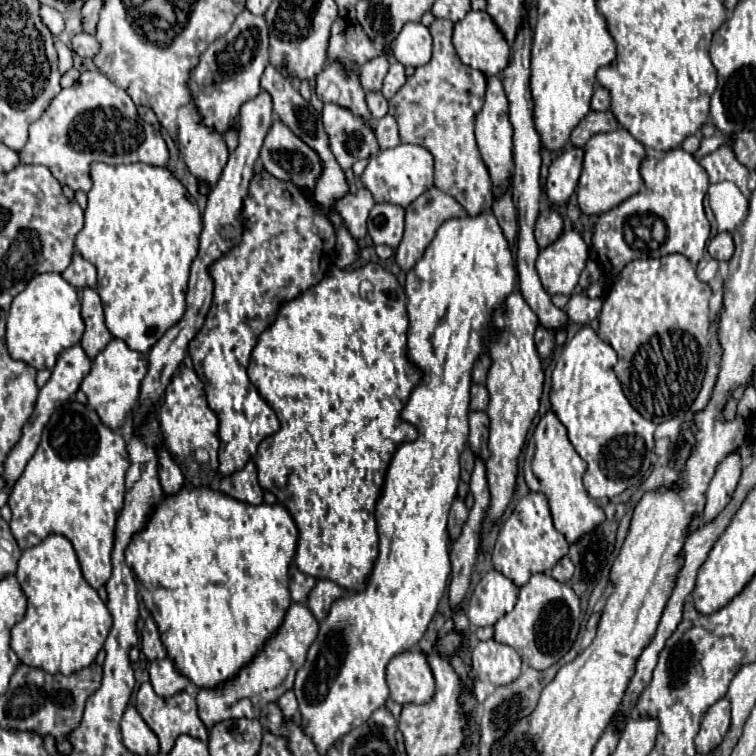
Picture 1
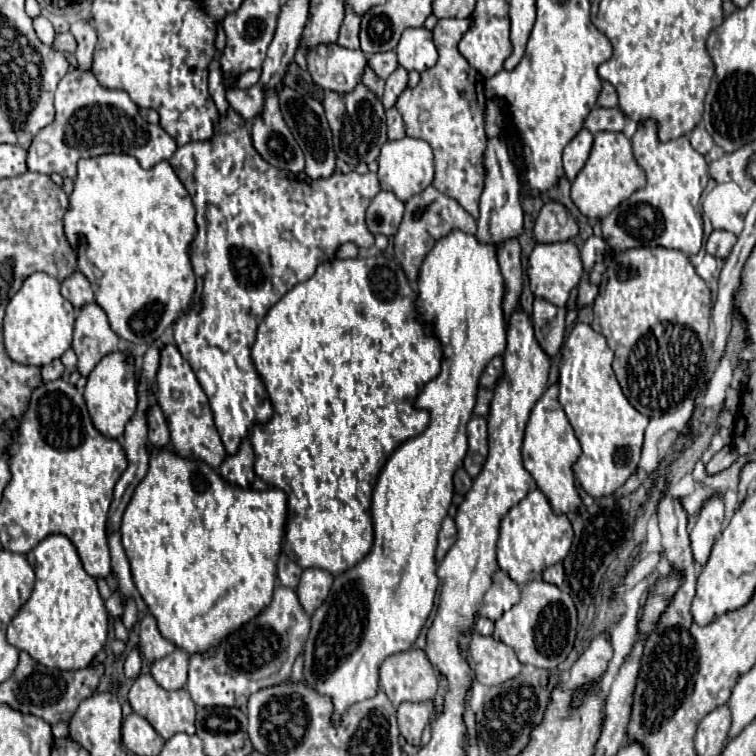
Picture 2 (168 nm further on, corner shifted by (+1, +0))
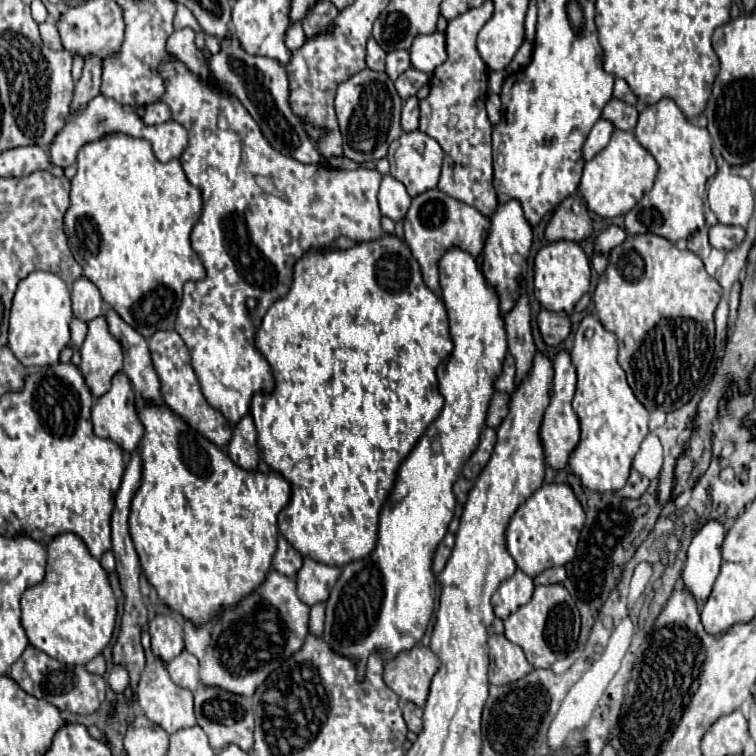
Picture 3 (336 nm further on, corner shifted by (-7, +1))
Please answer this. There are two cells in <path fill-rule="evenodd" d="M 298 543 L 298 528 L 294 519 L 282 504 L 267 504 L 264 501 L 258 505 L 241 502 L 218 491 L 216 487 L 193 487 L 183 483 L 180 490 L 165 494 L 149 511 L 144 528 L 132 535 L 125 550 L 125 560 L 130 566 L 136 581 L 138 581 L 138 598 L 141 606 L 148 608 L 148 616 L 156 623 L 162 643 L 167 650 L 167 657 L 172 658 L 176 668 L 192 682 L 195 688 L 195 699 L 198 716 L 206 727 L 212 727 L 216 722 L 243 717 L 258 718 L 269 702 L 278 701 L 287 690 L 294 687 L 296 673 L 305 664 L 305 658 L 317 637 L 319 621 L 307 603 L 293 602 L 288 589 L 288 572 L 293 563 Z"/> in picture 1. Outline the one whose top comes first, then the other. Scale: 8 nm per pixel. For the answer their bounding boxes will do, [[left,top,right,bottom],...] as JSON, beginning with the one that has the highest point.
[[125,483,298,687],[194,602,319,727]]

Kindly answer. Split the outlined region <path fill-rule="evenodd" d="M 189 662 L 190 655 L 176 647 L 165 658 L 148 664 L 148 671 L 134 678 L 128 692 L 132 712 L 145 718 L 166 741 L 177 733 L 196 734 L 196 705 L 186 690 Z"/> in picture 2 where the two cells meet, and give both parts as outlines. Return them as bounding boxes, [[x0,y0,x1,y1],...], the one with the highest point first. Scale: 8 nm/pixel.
[[148,648,190,690],[128,671,196,741]]

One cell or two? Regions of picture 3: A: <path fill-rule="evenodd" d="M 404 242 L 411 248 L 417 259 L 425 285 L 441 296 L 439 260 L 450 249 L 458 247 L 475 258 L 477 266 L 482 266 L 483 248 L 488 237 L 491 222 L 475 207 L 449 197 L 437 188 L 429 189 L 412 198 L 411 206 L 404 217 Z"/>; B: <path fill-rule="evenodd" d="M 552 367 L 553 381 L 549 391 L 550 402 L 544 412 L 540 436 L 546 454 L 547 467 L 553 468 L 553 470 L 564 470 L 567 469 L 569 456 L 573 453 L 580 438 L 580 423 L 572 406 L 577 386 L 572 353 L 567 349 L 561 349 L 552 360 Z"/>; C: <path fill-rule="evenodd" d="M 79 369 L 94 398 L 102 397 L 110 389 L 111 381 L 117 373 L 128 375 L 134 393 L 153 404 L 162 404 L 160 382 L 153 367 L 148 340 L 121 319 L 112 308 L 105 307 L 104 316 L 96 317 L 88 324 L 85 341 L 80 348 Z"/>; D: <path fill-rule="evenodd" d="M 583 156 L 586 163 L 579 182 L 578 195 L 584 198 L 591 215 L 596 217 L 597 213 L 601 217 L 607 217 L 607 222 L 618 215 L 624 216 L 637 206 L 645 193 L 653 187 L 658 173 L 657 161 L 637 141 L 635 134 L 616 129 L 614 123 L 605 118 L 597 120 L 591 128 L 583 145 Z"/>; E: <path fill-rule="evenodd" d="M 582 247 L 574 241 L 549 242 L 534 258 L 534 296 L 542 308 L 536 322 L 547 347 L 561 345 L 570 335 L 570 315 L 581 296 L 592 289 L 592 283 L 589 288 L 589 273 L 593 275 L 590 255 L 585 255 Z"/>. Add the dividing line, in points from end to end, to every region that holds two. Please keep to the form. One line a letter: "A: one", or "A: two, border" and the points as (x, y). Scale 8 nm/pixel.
A: one
B: one
C: two, border (104, 315), (108, 332), (117, 341), (122, 351), (122, 371)
D: two, border (615, 128), (606, 145), (586, 160)
E: two, border (542, 309), (555, 312), (563, 311), (570, 314)

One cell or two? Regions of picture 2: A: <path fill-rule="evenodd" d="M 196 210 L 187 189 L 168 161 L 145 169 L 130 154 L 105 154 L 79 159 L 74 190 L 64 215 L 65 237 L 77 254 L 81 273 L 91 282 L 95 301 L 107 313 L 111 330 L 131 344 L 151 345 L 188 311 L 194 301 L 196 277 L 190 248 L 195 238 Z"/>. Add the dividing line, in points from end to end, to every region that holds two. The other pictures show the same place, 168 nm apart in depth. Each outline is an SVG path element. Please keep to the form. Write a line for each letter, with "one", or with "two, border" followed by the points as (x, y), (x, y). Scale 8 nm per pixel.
A: one

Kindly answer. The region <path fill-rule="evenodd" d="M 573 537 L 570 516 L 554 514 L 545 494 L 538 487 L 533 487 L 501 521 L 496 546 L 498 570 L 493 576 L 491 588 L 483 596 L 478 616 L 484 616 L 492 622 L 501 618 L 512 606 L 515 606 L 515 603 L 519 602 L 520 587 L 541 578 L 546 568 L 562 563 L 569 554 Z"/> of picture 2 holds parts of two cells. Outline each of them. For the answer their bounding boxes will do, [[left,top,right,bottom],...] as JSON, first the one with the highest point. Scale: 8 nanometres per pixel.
[[496,486,573,587],[478,569,519,622]]

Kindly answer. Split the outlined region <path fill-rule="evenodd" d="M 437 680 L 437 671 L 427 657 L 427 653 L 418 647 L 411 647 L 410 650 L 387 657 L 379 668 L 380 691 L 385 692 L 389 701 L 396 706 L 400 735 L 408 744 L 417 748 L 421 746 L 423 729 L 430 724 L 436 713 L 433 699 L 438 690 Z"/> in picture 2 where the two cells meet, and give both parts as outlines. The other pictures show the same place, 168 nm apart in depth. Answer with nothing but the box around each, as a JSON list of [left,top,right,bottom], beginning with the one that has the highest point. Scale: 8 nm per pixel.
[[379,647,437,707],[396,700,436,748]]

